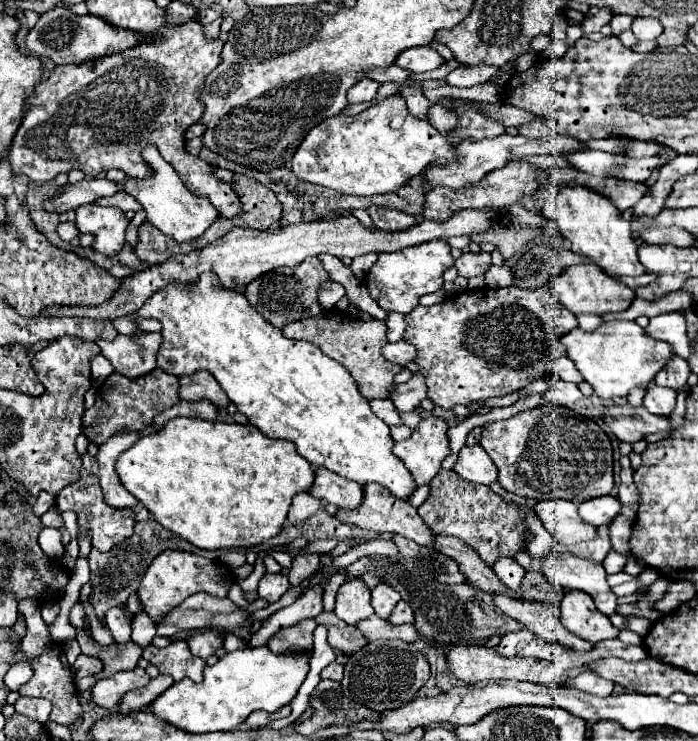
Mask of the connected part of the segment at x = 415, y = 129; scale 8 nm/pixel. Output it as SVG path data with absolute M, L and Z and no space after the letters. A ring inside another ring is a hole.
M391 95L383 99L381 103L371 105L369 109L361 111L355 117L337 115L331 119L325 119L315 127L311 133L307 133L307 139L299 145L299 151L295 151L291 159L293 173L309 183L325 185L329 189L335 189L339 193L347 195L381 195L381 193L393 193L399 187L407 185L407 181L415 175L421 175L429 165L441 161L441 165L447 165L449 161L455 161L455 145L437 129L431 129L431 125L423 119L415 119L407 107L403 97Z

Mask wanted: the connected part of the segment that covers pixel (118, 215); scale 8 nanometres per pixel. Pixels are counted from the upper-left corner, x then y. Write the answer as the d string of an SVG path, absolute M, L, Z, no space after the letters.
M87 205L77 209L77 227L81 233L91 233L95 237L91 249L101 257L115 257L125 245L125 231L129 219L117 207Z

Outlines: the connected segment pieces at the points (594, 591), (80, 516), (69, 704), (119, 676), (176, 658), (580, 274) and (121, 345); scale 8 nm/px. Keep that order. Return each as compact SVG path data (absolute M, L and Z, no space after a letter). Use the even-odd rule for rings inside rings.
M557 543L543 557L541 571L551 585L561 585L563 589L579 589L593 597L597 609L605 615L613 615L617 609L617 595L607 583L607 573L601 563L591 559L575 557L567 551L557 553Z
M83 453L83 469L81 469L81 479L73 485L67 485L65 489L61 489L61 493L55 497L55 505L61 511L75 511L77 513L77 525L81 531L89 533L91 543L95 549L99 551L109 551L115 543L123 541L125 537L129 537L133 533L133 511L131 509L113 509L109 505L105 505L103 501L103 493L99 487L99 469L97 469L97 459L91 457L89 453Z
M59 645L57 651L43 651L41 657L31 661L31 667L33 667L33 677L25 685L21 685L21 689L19 689L19 693L23 697L27 695L27 697L45 697L45 699L49 699L53 703L51 721L55 721L59 725L71 725L77 717L83 715L81 703L77 699L77 687L73 683L69 663L65 659L63 645ZM39 659L41 659L41 663L39 663Z
M135 667L133 671L119 671L107 679L101 679L95 687L93 687L93 701L99 707L105 707L109 711L117 711L119 707L119 699L133 689L145 687L149 683L149 675L141 669Z
M175 641L165 649L147 647L143 651L143 657L159 669L163 675L171 675L173 681L181 681L189 677L191 681L199 683L203 679L205 661L201 657L195 657L189 647L183 641Z
M595 263L565 267L561 275L555 275L555 279L551 279L551 291L575 315L579 313L605 315L605 313L625 311L635 299L635 293L623 281L615 281L609 275L603 275L601 267L597 267Z
M143 333L141 335L117 335L113 341L99 339L97 345L101 353L111 361L117 373L127 377L147 375L157 367L157 351L163 339L161 333ZM141 339L141 345L139 341Z

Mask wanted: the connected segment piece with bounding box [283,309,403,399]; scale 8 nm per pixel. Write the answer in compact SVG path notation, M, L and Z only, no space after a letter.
M329 309L311 319L287 323L283 327L283 335L287 339L311 341L325 355L329 355L331 359L335 359L343 367L347 367L351 377L355 379L355 385L359 387L359 391L363 393L365 399L385 399L389 395L389 387L393 385L393 377L403 369L403 367L383 359L383 355L381 355L381 347L387 343L385 331L387 331L385 321L377 321L377 319L363 321L355 315L351 315L347 311L339 311L339 309Z

